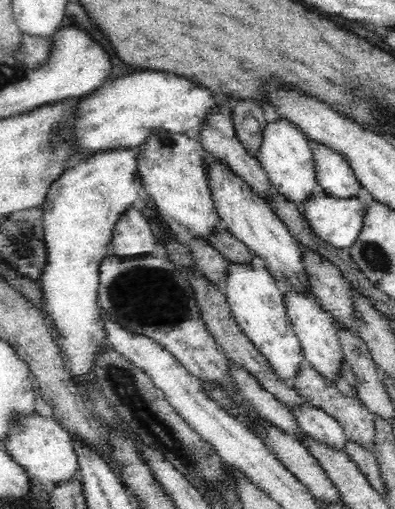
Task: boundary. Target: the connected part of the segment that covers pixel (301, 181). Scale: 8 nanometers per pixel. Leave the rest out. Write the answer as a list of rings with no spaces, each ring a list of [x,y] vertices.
[[[279,119],[266,126],[256,155],[263,169],[266,170],[271,187],[300,206],[317,185],[315,161],[310,145],[312,141],[303,131],[293,123]]]

